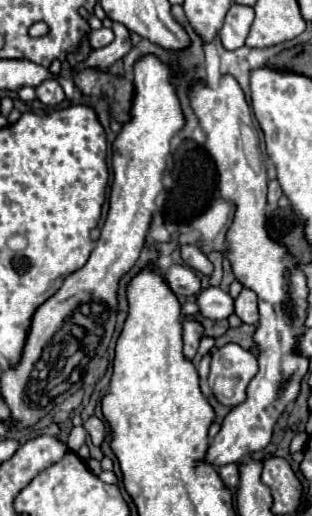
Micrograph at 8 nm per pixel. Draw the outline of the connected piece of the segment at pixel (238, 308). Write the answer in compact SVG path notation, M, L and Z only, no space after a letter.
M243 288L241 294L235 298L235 314L245 322L245 324L257 324L259 314L257 314L257 296L255 292Z

